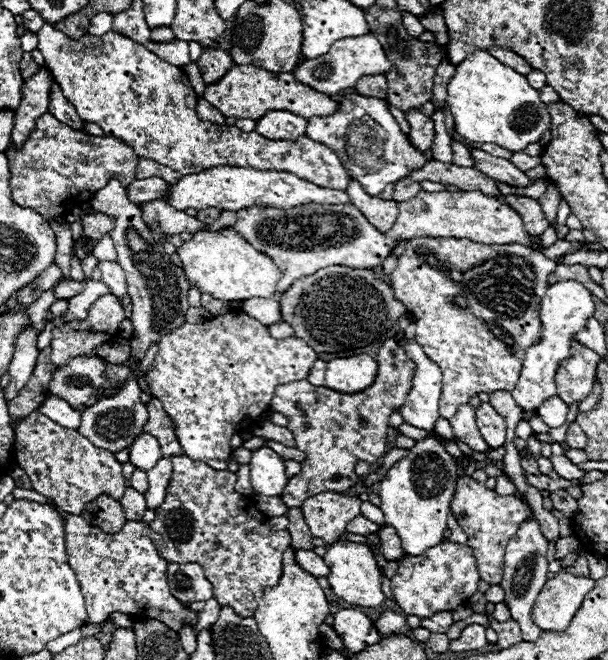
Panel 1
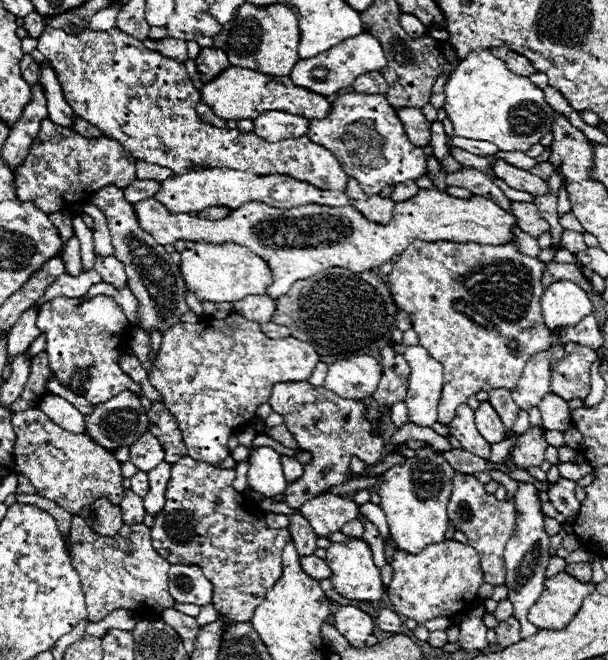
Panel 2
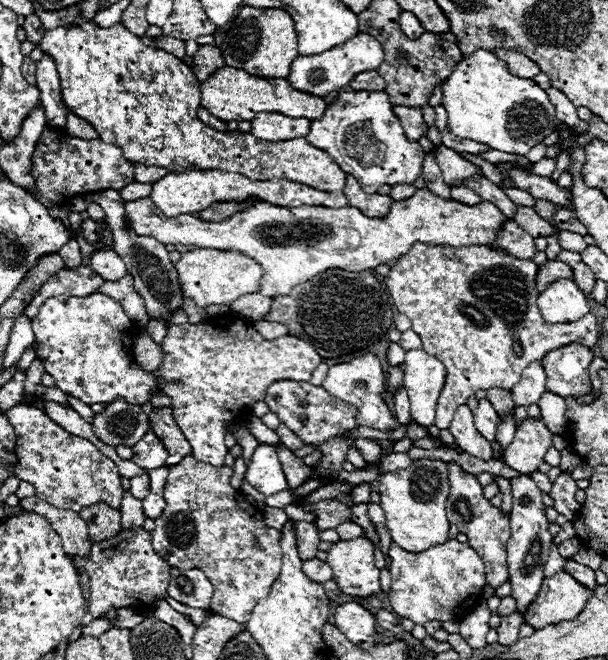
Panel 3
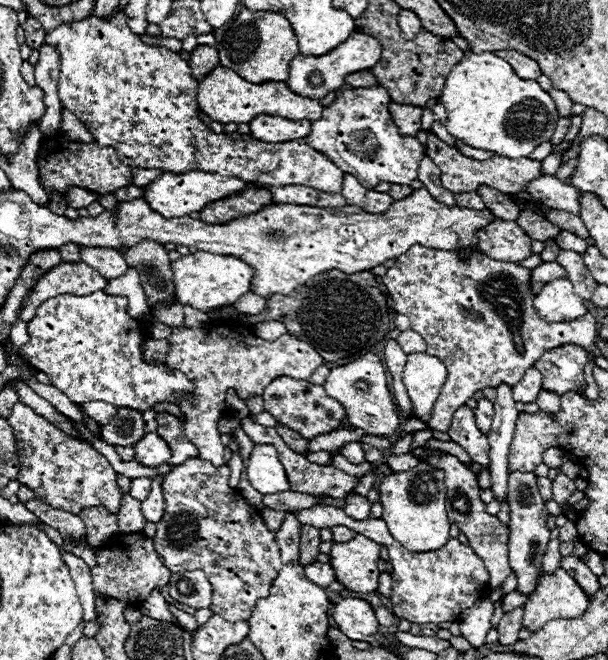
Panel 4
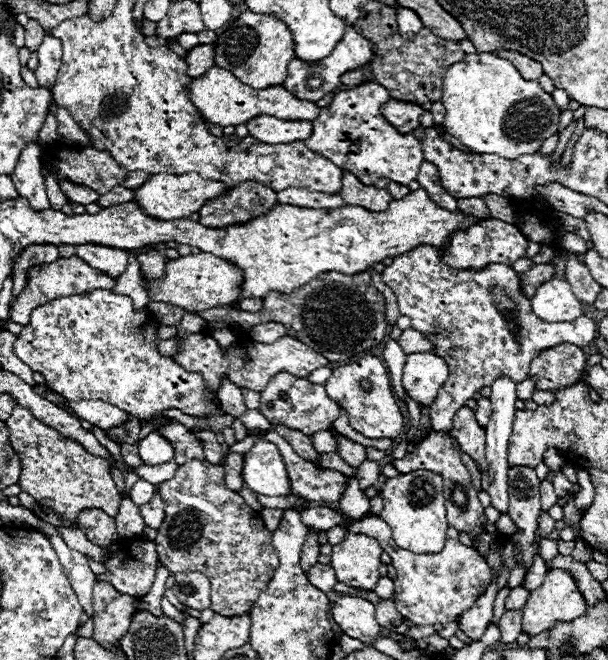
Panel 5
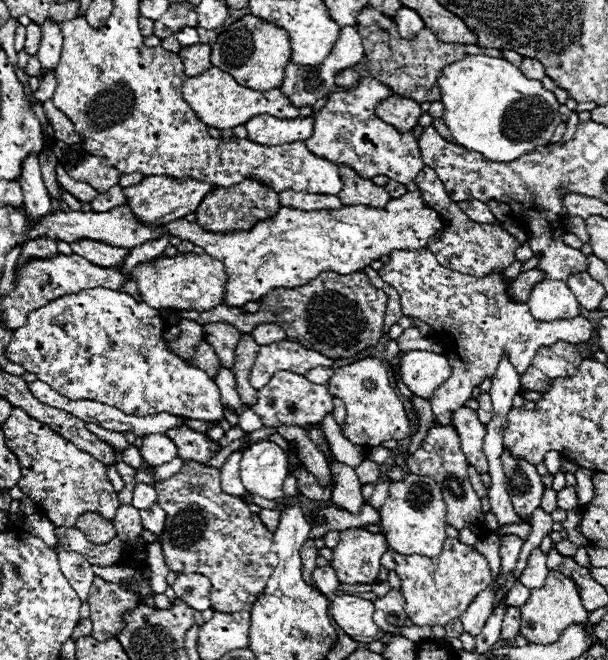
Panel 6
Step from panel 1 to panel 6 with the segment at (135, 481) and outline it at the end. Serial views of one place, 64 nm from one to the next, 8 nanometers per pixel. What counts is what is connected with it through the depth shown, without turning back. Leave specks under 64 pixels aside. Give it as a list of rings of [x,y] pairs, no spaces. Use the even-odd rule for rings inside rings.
[[[138,484],[134,488],[132,506],[136,506],[138,510],[150,510],[152,504],[156,504],[156,488],[148,484]]]

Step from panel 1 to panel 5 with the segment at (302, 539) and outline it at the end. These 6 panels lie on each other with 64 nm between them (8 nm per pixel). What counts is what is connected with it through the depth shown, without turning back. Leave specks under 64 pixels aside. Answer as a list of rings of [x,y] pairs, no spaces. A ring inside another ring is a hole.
[[[310,528],[310,534],[302,546],[302,570],[304,574],[308,574],[308,570],[318,562],[318,556],[320,556],[320,544],[318,544],[318,532],[314,528]]]

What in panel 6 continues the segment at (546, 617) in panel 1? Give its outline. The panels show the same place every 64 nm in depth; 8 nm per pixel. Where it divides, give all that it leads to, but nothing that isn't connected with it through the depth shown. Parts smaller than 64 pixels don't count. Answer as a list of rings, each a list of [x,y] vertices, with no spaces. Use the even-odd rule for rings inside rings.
[[[550,570],[546,576],[546,582],[542,588],[532,590],[528,602],[520,608],[522,610],[522,620],[520,620],[520,634],[528,640],[528,642],[540,642],[540,644],[552,644],[556,642],[564,628],[576,622],[586,622],[586,608],[580,602],[576,584],[566,578],[562,572]]]

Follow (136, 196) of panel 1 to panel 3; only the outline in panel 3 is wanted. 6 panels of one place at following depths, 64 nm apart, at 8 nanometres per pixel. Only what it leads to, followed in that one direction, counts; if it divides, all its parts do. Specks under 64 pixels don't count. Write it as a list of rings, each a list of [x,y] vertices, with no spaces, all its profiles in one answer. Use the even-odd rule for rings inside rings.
[[[132,182],[132,184],[128,184],[126,188],[120,190],[120,198],[124,198],[124,202],[132,202],[132,200],[138,200],[138,198],[146,198],[150,192],[152,192],[152,184]]]

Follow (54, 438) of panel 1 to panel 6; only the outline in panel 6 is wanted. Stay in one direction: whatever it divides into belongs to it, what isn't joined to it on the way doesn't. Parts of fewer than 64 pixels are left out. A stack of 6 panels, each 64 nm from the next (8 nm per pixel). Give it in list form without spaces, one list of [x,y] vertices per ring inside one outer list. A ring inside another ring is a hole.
[[[14,408],[8,420],[2,424],[6,442],[10,450],[16,454],[22,470],[22,478],[18,482],[20,490],[32,498],[38,510],[58,528],[72,528],[76,518],[86,512],[98,512],[106,520],[112,520],[112,504],[114,514],[120,506],[118,494],[106,478],[106,464],[92,458],[88,452],[78,450],[72,442],[64,440],[60,434],[50,430],[46,424],[30,418],[24,410]]]

